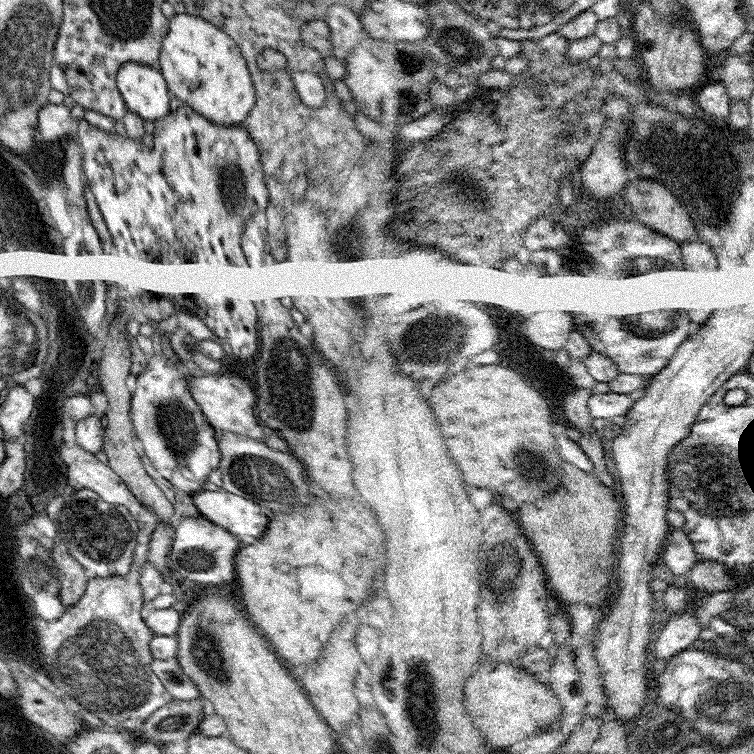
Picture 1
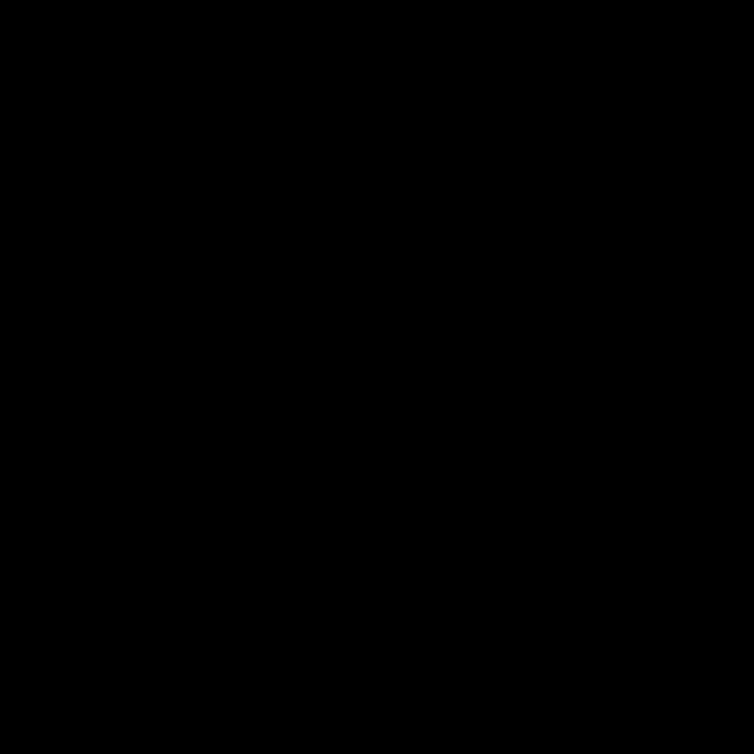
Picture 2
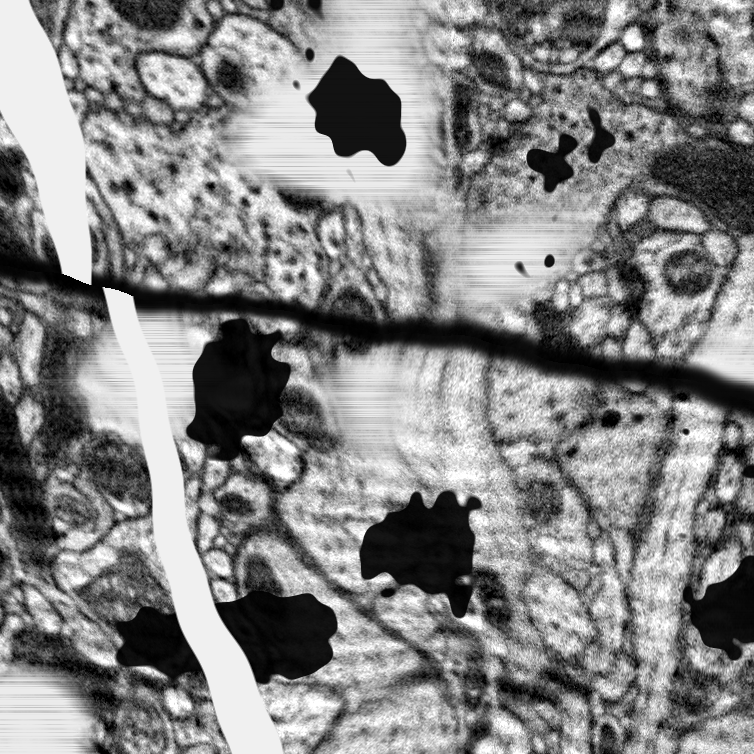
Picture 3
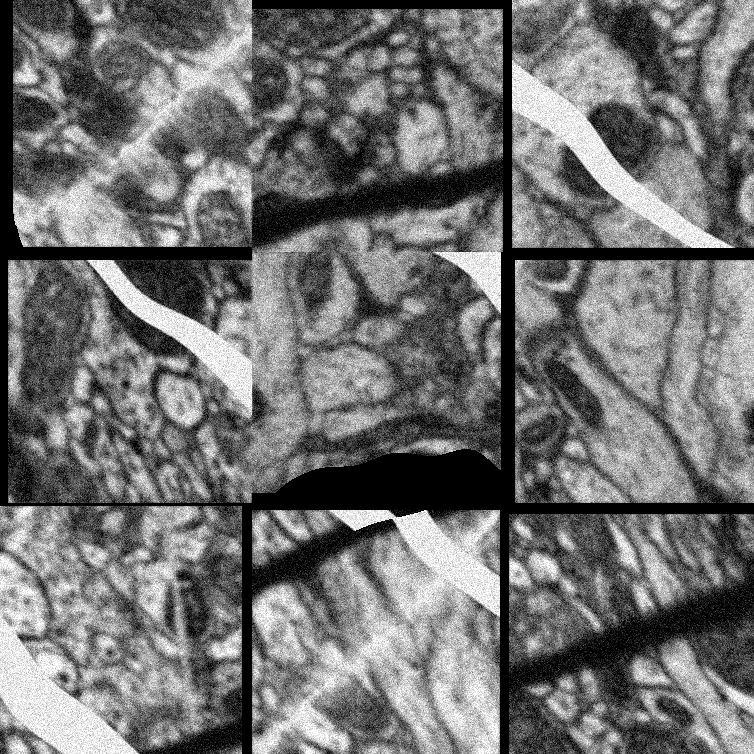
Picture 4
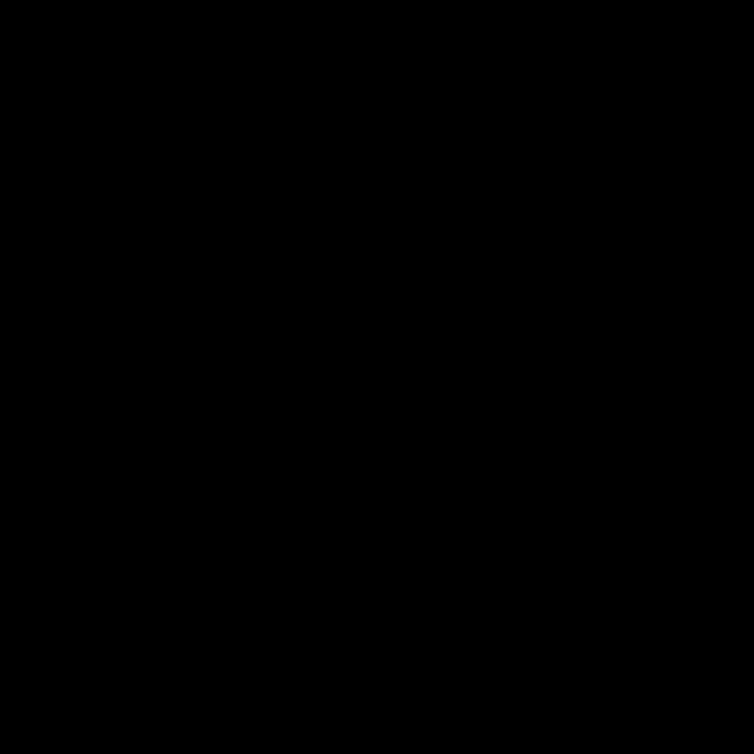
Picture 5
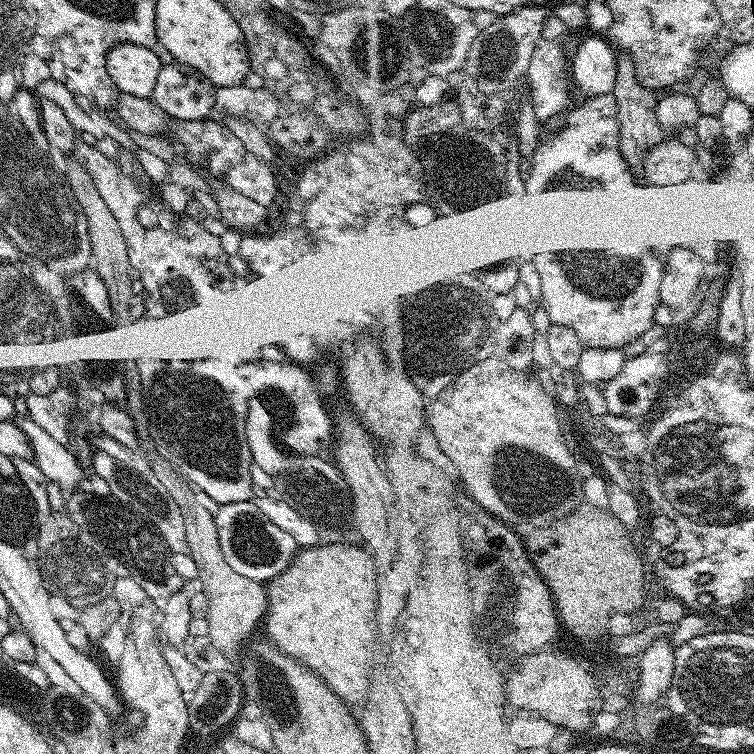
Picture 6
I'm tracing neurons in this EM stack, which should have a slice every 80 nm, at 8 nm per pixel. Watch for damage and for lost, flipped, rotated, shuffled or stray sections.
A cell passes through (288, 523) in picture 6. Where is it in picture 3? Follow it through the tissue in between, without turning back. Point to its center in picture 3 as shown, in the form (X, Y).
(280, 462)

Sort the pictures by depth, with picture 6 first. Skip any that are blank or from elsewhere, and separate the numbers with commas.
6, 4, 1, 3

